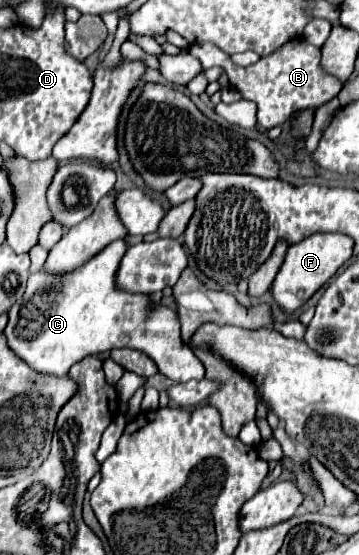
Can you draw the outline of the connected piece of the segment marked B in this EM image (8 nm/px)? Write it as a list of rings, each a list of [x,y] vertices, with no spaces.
[[[302,37],[282,45],[278,53],[262,57],[250,67],[236,67],[230,61],[222,65],[228,73],[230,83],[242,93],[244,99],[250,99],[258,105],[258,125],[262,129],[272,129],[282,125],[294,111],[318,109],[338,95],[342,83],[326,73],[320,73],[320,51],[308,45]]]

